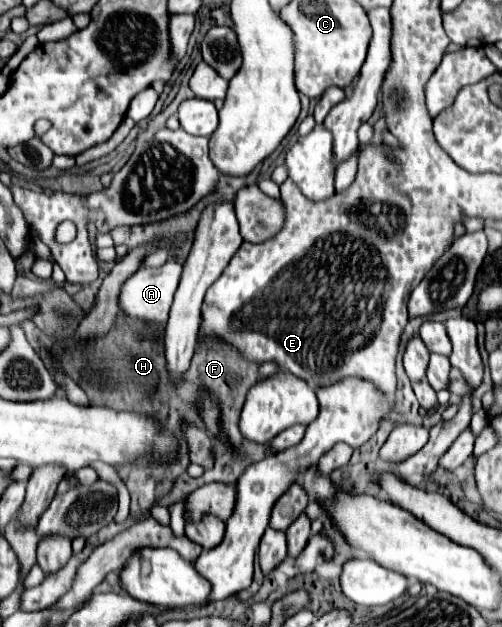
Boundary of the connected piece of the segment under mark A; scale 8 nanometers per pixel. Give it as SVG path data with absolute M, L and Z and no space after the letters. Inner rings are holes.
M168 259L162 267L142 267L136 275L132 275L124 283L122 293L120 293L120 309L126 315L142 319L142 321L166 323L176 287L180 283L180 275L182 275L182 263L178 263L174 259Z

